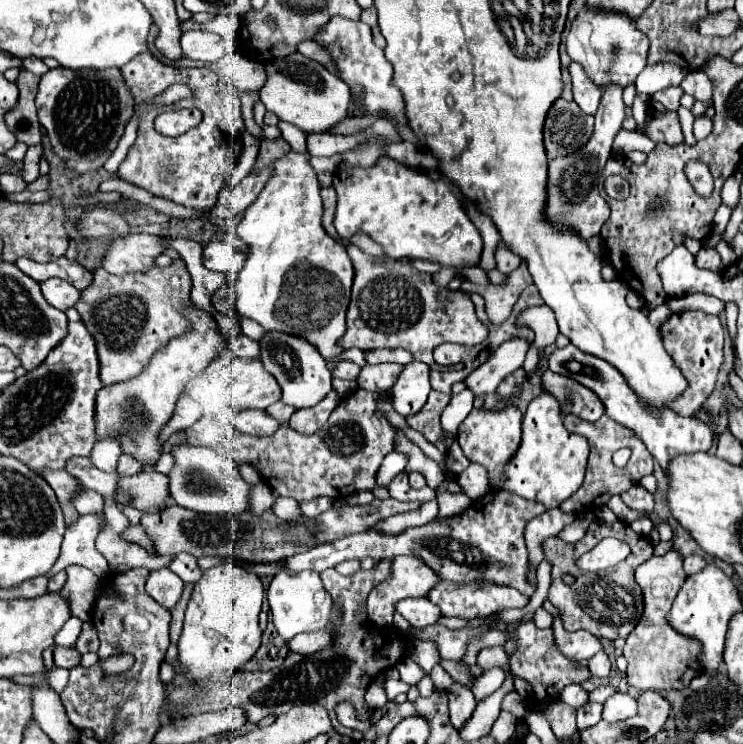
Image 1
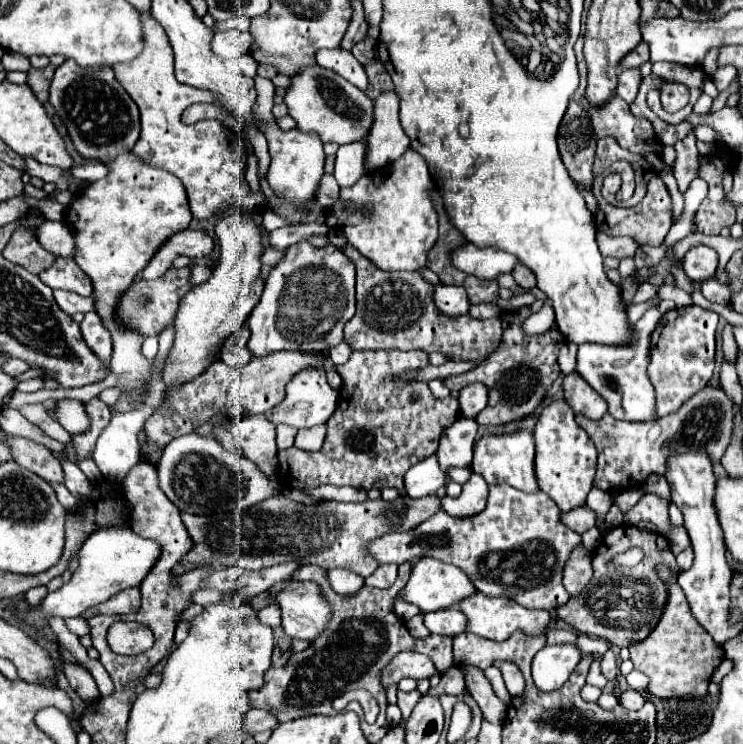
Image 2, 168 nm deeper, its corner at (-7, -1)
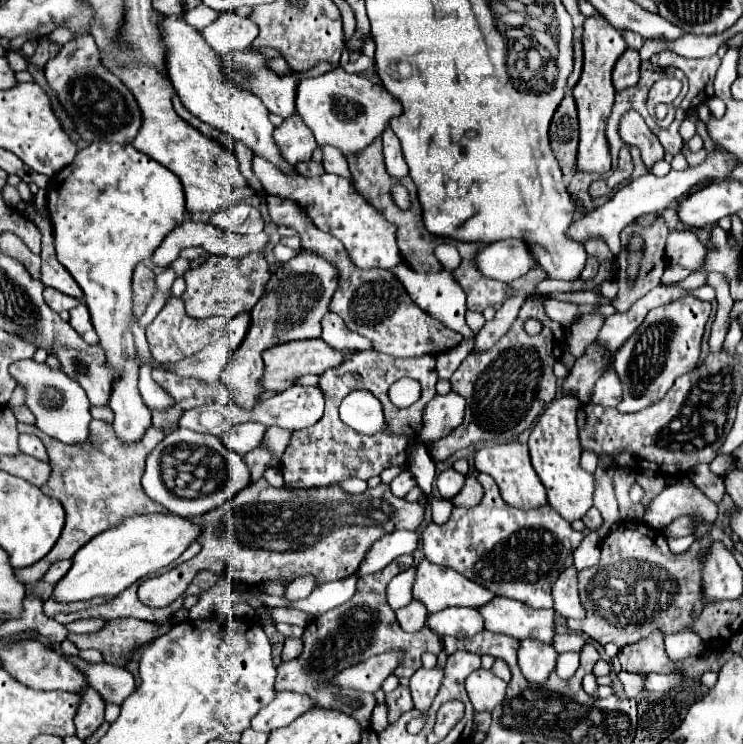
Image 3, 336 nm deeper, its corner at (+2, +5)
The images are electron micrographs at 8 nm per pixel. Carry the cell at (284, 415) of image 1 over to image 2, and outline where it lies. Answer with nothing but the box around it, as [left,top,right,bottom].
[277,425,295,449]

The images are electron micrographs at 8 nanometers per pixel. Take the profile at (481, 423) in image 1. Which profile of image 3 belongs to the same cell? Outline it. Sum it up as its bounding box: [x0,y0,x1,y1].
[474,441,546,509]

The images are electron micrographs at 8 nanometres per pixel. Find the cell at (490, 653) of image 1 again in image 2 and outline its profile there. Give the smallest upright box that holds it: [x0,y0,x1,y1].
[495,661,525,697]

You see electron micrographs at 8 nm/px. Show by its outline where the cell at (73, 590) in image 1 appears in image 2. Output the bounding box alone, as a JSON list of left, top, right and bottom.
[65,616,89,637]

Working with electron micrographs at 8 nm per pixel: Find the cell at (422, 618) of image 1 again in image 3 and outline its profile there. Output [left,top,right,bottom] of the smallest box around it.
[428,609,484,637]

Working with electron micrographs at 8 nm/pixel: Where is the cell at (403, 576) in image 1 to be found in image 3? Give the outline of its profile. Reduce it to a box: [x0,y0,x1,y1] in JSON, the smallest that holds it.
[412,559,494,613]

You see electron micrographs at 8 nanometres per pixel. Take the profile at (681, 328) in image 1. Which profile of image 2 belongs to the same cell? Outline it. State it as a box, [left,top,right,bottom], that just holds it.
[647,305,719,417]

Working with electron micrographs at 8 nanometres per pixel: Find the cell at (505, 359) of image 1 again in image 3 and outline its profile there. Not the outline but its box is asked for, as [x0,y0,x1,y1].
[422,393,466,443]

